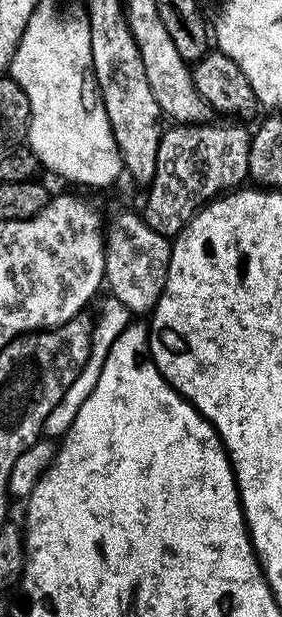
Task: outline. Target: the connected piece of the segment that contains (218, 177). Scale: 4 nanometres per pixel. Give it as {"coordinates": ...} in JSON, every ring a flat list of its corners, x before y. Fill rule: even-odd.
{"coordinates":[[171,125,164,130,159,137,159,148,157,149,157,161,160,165,171,163,164,169,156,170,146,188,151,203,155,206,155,215,151,211,144,210,142,216,144,221,153,230,168,237,178,235,179,230,184,227,194,215,206,207,213,199,219,198,224,192,236,190,237,183,227,179,227,171,240,171,246,173,249,169,249,145,251,137,248,128,243,127,215,127,216,125]]}

